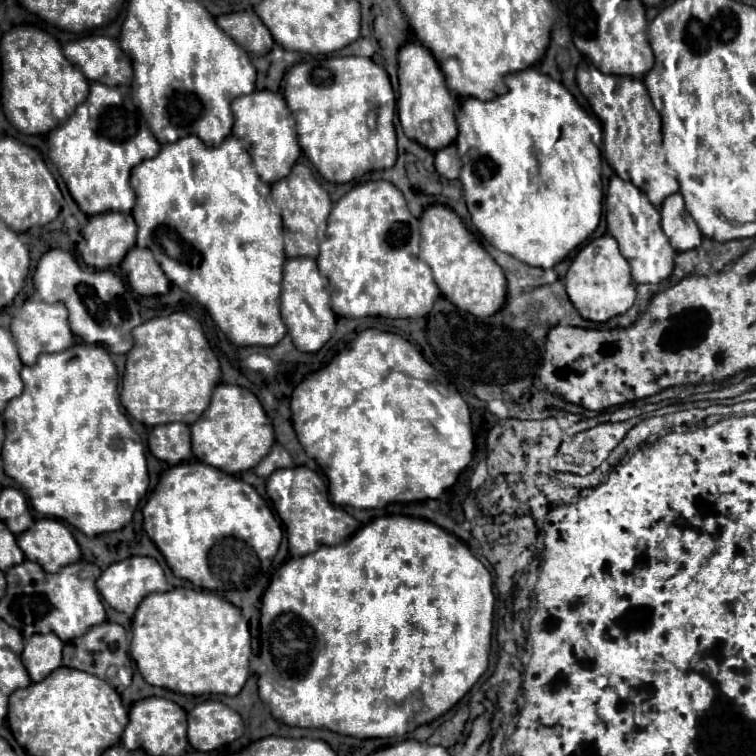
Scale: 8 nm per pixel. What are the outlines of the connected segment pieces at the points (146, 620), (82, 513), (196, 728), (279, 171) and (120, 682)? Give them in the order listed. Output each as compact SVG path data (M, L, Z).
M175 588L163 594L149 594L133 616L131 656L151 686L161 686L185 696L227 694L235 696L250 676L251 635L241 610L215 592L202 588Z
M75 344L65 352L57 352L57 354L41 354L37 358L37 362L33 366L23 366L21 370L21 378L23 378L23 394L19 398L13 398L3 416L5 422L5 442L3 442L3 452L1 452L1 460L3 460L3 468L5 474L11 476L21 490L29 496L33 508L41 514L41 516L51 516L51 518L59 518L71 526L75 526L77 530L81 530L85 536L99 536L105 532L113 532L113 530L121 530L125 524L131 522L133 512L139 504L139 500L145 496L147 488L149 488L149 474L147 474L147 460L145 460L145 448L143 442L139 438L139 434L133 430L121 400L119 400L119 374L117 368L109 356L109 352L99 346L99 344Z
M205 700L187 714L189 744L199 752L211 752L243 736L243 720L229 706Z
M257 90L247 96L239 96L231 102L231 110L235 114L233 134L249 146L249 154L253 158L253 166L259 178L267 184L273 184L289 174L297 158L301 156L301 148L295 132L295 118L289 110L281 92Z
M103 622L99 626L93 626L93 630L85 632L81 638L73 638L71 642L64 643L63 664L99 676L101 680L109 682L113 688L121 686L125 688L131 684L131 660L127 650L129 650L129 640L125 628L113 622Z

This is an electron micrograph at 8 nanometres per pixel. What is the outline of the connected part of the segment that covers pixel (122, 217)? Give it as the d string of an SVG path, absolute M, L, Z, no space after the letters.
M106 212L91 216L82 234L83 240L77 245L82 260L96 269L111 268L117 266L125 258L125 254L135 246L137 225L130 213Z

